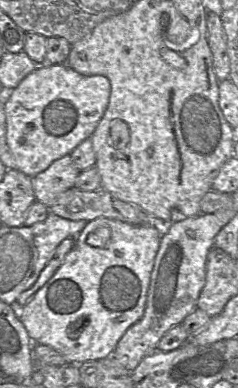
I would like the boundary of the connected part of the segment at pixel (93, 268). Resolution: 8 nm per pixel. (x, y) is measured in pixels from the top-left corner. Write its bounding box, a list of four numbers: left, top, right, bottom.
[20,218,162,365]

